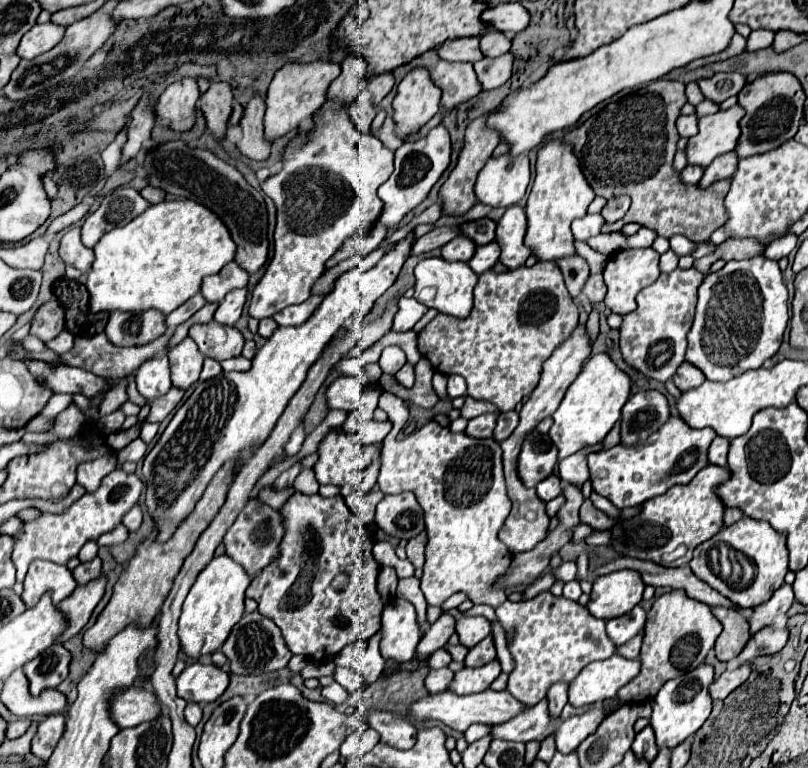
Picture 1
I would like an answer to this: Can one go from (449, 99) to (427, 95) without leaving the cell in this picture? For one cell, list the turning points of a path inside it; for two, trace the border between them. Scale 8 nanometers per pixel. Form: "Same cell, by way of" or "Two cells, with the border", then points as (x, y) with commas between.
Two cells, with the border (415, 138), (416, 134), (419, 134), (419, 131), (437, 114), (440, 105), (440, 90), (431, 81), (429, 69)

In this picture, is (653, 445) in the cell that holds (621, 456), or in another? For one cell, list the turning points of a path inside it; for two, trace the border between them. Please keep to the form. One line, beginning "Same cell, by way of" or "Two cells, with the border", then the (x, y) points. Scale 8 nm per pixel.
Same cell, by way of (637, 454)

